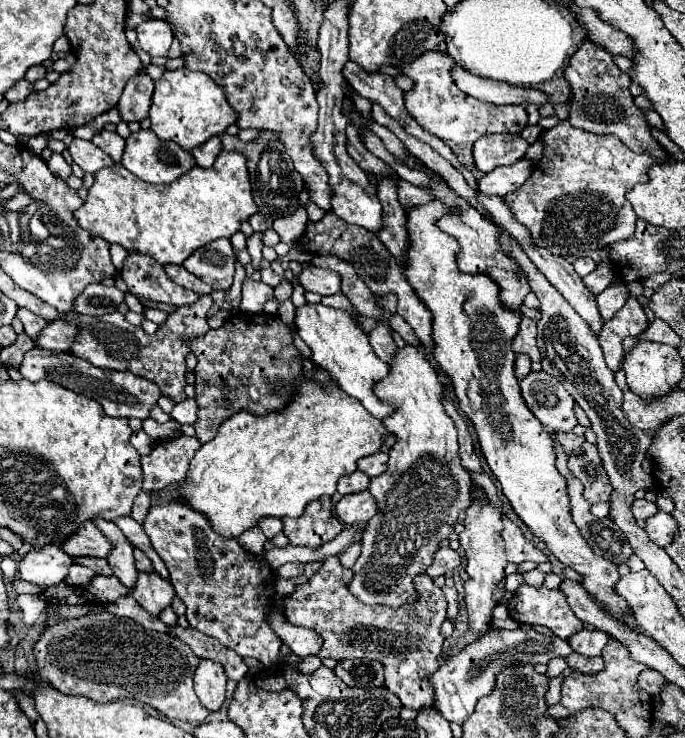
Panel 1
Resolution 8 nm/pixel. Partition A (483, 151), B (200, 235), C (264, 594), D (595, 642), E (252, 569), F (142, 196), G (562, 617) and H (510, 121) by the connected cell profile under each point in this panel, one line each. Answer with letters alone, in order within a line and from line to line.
A
B F
C E
D
G
H

